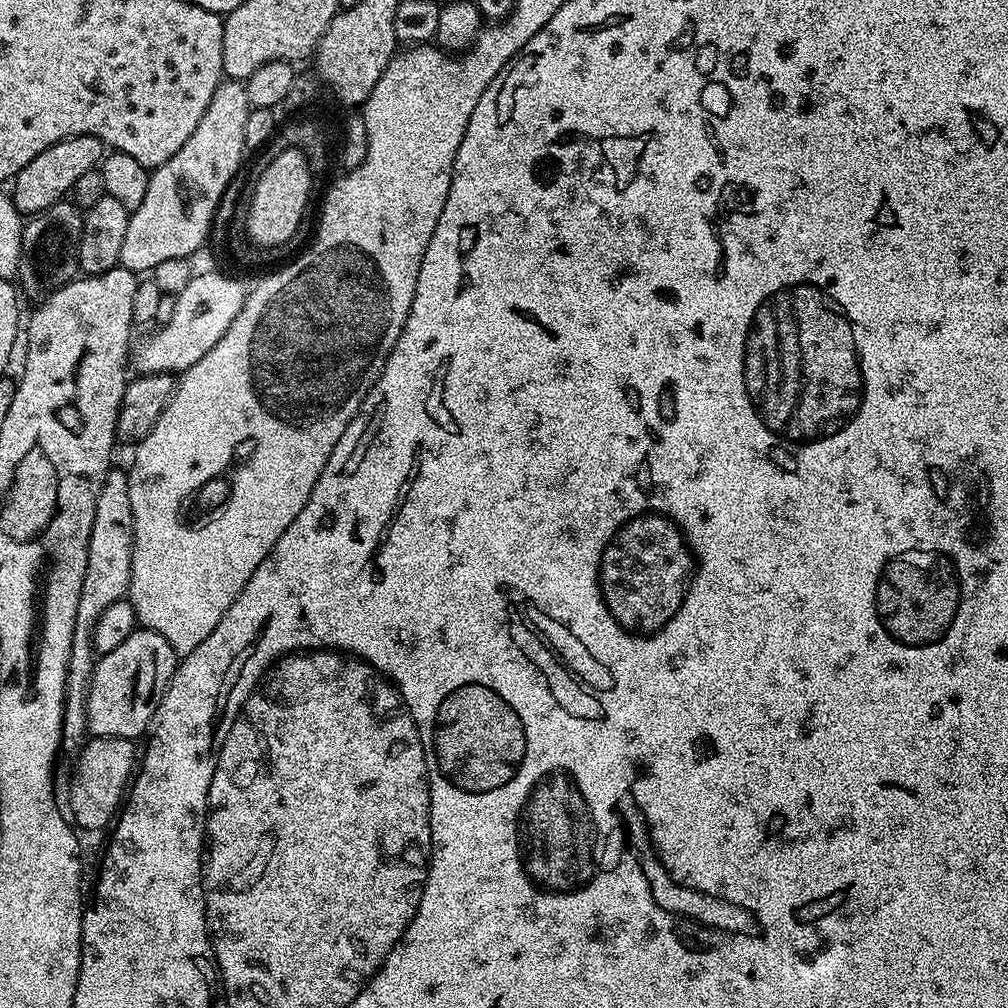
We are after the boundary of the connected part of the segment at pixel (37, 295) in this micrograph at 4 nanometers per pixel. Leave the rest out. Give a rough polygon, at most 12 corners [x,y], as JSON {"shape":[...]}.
{"shape":[[84,212],[25,223],[18,288],[39,302],[78,276]]}

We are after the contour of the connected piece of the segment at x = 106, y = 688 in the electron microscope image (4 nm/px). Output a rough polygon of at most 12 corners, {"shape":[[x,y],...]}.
{"shape":[[137,627],[88,683],[93,737],[143,737],[172,681],[170,642]]}

